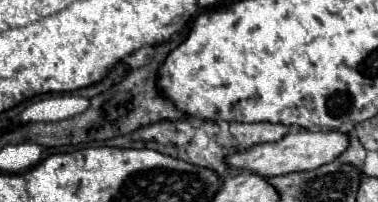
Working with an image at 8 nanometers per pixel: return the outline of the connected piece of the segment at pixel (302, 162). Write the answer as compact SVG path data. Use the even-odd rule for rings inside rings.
M295 130L295 132L285 134L279 142L257 144L255 148L243 150L235 156L227 156L227 164L233 168L247 168L255 174L271 178L271 176L289 174L289 172L315 170L323 164L333 162L347 148L349 148L349 134L345 134L341 130Z

